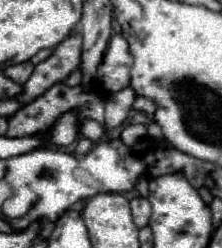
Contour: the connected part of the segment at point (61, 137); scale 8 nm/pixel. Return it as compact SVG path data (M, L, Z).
M65 113L65 117L57 119L57 125L49 129L55 145L69 145L77 137L77 113Z

